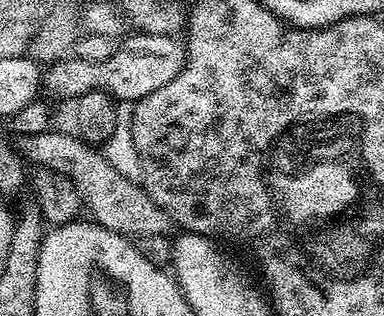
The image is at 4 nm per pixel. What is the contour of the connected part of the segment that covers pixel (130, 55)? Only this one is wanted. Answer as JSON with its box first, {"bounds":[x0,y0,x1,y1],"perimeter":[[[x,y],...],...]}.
{"bounds":[41,31,185,103],"perimeter":[[[140,31],[132,35],[126,36],[118,44],[115,55],[103,59],[103,63],[87,63],[87,59],[72,55],[53,62],[41,75],[44,92],[70,99],[82,97],[84,93],[107,93],[118,102],[136,103],[151,95],[151,91],[167,87],[167,83],[171,83],[185,66],[184,44],[173,35],[151,35]]]}

